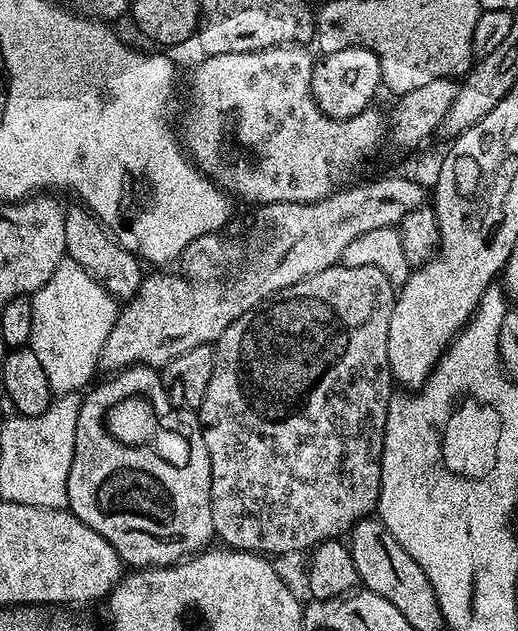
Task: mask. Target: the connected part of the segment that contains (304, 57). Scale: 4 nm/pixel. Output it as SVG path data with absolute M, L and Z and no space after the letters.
M284 43L278 47L268 47L258 51L247 53L219 53L218 55L205 55L202 63L193 67L189 75L189 108L185 111L185 135L183 131L183 146L190 159L197 164L197 168L204 175L209 176L222 191L238 200L246 199L252 205L264 205L266 203L314 203L320 199L326 199L334 191L344 188L347 181L354 178L353 171L357 171L377 150L381 142L387 139L387 119L380 115L376 109L370 109L359 113L350 119L332 119L319 109L315 97L311 93L311 73L315 62L315 55L308 46L299 43Z

